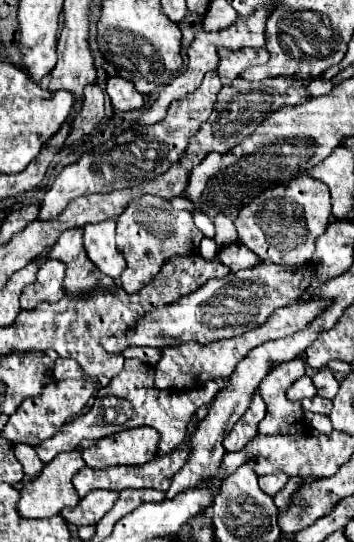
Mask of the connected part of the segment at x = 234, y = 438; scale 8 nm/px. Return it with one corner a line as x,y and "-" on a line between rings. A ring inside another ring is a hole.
255,393
251,397
251,407
241,415
241,419
235,423
231,433
223,439
223,447
229,453
241,451
249,443
249,439
253,439
257,435
257,425
263,417
265,417
265,403
263,403
261,395

